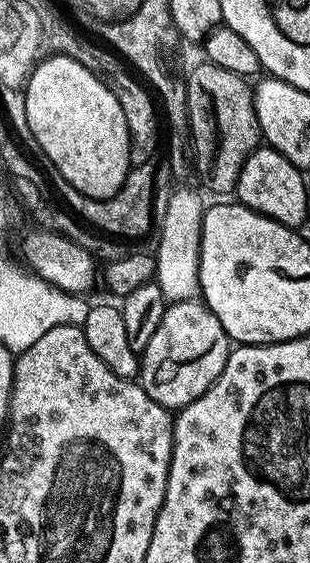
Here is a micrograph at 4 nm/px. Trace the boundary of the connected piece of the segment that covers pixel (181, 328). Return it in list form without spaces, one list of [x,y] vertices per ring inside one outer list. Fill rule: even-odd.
[[[199,300],[192,301],[178,301],[171,302],[164,313],[164,317],[160,321],[160,326],[156,327],[156,332],[152,335],[151,342],[148,343],[148,347],[140,355],[140,368],[139,368],[139,378],[142,389],[147,395],[156,403],[160,403],[166,409],[171,411],[177,411],[182,407],[186,406],[190,402],[194,402],[196,398],[204,393],[215,382],[216,378],[219,377],[221,371],[224,369],[224,363],[227,362],[230,350],[230,340],[227,333],[224,331],[222,324],[218,319],[216,319],[213,312],[206,308],[203,302]]]

